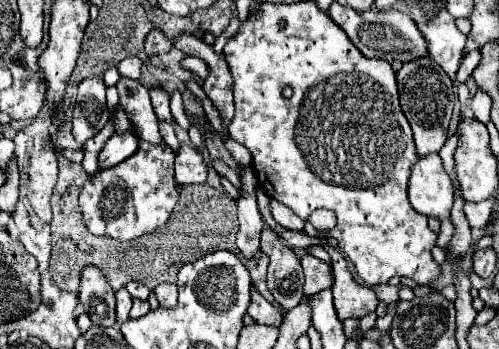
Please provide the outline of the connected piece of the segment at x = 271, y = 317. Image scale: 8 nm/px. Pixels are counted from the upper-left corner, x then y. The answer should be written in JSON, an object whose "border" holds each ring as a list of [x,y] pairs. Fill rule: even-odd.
{"border":[[[255,286],[251,288],[251,302],[249,302],[247,314],[249,314],[255,322],[259,322],[259,324],[281,326],[281,322],[283,322],[283,316],[279,314],[279,310],[273,308],[273,306],[259,294],[259,290],[257,290]]]}

